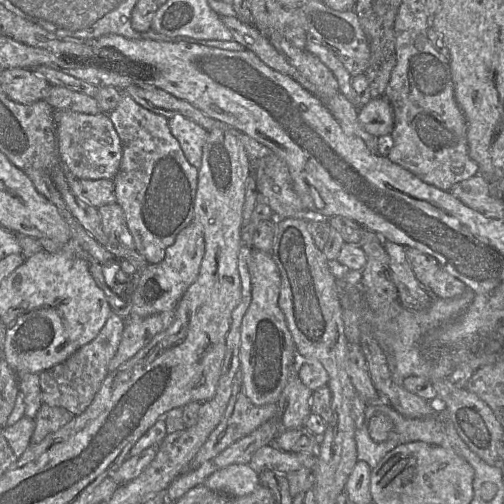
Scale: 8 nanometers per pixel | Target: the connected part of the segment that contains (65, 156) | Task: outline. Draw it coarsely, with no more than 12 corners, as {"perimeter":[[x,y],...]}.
{"perimeter":[[54,110],[71,176],[115,177],[122,145],[108,114]]}

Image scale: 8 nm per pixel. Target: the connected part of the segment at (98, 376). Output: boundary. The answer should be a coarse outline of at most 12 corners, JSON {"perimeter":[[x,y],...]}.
{"perimeter":[[126,320],[40,373],[42,403],[83,413],[109,374]]}

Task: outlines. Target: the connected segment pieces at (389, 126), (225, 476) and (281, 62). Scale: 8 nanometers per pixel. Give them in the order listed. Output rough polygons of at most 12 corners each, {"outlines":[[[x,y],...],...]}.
{"outlines":[[[384,95],[358,108],[358,120],[375,137],[391,135],[394,112]],[[250,464],[229,465],[213,472],[203,485],[242,497],[260,484]],[[220,16],[233,40],[268,67],[292,77],[299,73],[254,24]]]}

